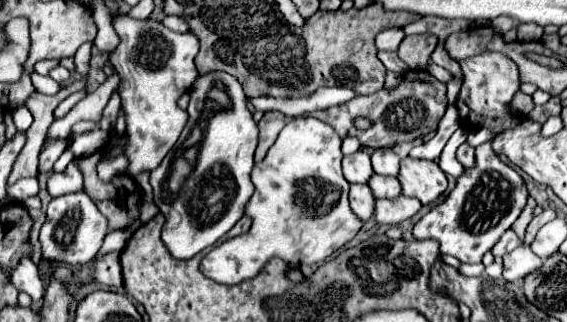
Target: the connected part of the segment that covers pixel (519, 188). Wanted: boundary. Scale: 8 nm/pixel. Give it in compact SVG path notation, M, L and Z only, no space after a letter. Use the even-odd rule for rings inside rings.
M490 142L476 148L476 164L458 178L456 188L444 202L434 206L414 226L414 238L434 238L440 242L442 254L452 254L464 264L478 264L482 256L500 240L526 206L526 186L516 170L500 162ZM496 206L496 208L494 208Z

